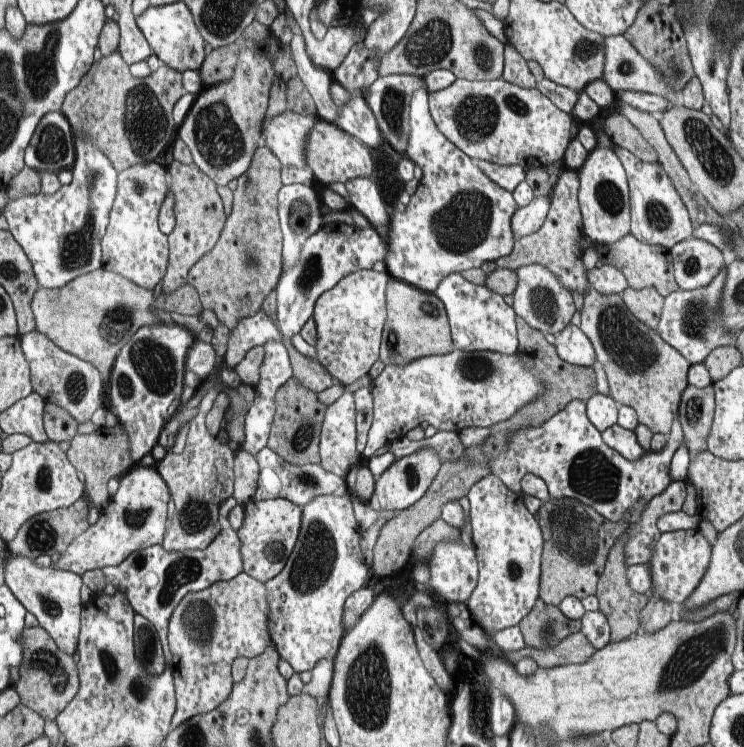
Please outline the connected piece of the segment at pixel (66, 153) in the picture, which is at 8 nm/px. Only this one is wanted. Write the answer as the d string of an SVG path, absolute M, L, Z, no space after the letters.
M61 111L46 114L25 151L25 166L59 174L74 170L76 138Z

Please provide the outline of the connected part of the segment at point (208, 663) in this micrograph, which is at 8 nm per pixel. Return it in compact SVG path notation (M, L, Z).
M241 573L230 581L219 581L205 590L186 594L185 599L174 610L172 621L169 623L168 642L173 657L170 670L176 680L177 698L172 728L177 728L196 715L218 709L218 706L230 697L230 692L233 692L230 668L238 656L253 659L272 645L272 636L268 628L265 583L257 582L248 574Z

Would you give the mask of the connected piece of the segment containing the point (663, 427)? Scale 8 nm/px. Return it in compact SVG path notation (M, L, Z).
M589 288L584 295L584 308L580 312L582 322L579 326L595 351L596 361L600 362L606 373L611 397L618 408L623 405L631 407L637 415L639 424L645 425L652 433L668 435L674 418L678 417L681 395L687 388L687 373L691 365L686 358L667 344L654 329L650 329L635 318L625 306L618 294L600 295L594 288Z

